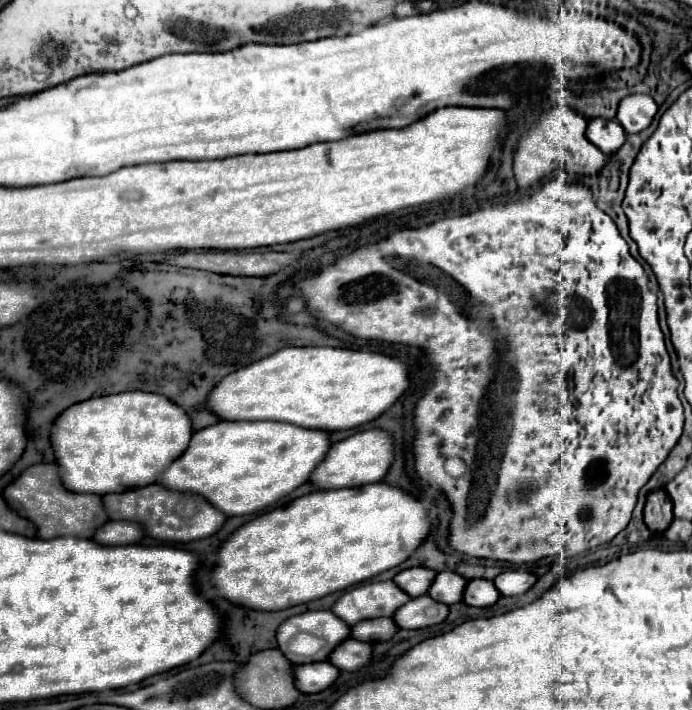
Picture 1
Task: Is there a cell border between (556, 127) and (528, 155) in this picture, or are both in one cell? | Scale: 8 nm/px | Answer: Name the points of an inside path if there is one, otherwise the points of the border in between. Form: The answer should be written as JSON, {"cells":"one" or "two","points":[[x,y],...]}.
{"cells":"one","points":[[546,122]]}

